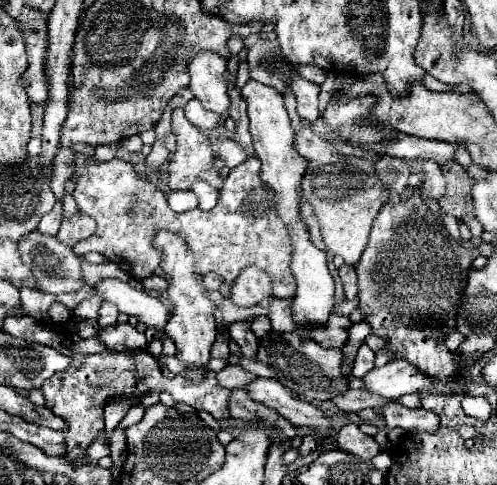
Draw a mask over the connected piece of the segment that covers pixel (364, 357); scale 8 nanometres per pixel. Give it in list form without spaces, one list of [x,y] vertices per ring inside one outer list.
[[[362,345],[362,347],[358,349],[352,375],[354,375],[354,377],[364,377],[372,367],[374,367],[374,351],[372,351],[370,347]]]

